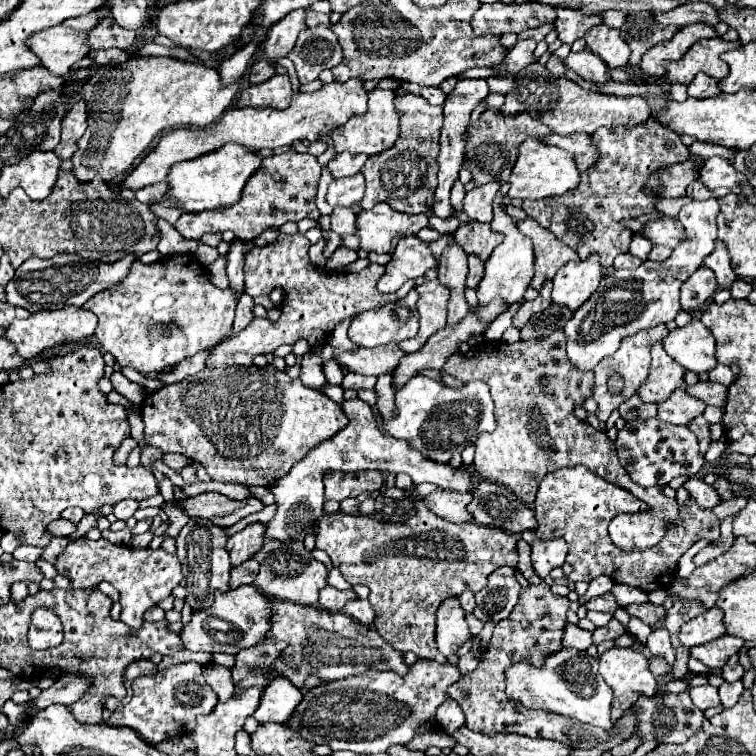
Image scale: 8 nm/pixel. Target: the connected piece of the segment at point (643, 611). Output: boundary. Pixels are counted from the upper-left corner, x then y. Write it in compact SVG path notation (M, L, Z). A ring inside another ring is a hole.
M646 602L646 604L630 604L630 606L626 606L626 610L628 610L628 614L638 616L648 626L656 626L658 622L662 622L666 618L666 608L664 606L656 606L652 602Z

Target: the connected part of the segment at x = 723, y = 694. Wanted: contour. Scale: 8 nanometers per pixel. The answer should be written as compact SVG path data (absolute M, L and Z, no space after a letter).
M738 680L738 682L724 682L720 688L720 700L722 700L722 706L724 708L730 708L730 706L734 706L736 702L738 702L738 698L740 698L740 694L742 694L742 690L744 690L744 686L742 686L742 680Z

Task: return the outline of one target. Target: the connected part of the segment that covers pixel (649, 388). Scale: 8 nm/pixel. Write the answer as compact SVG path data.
M654 344L652 348L652 364L646 384L638 388L638 396L642 402L662 402L676 388L684 386L684 368L666 354L662 344Z

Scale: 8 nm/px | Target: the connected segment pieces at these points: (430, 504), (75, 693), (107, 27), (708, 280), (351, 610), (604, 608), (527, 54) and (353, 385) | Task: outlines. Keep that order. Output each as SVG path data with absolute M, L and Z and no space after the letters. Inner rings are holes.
M438 490L432 492L424 498L426 508L430 508L430 512L434 512L440 518L452 520L456 524L460 522L470 522L470 514L466 512L466 504L472 500L472 494L462 494L462 492L446 492L446 490Z
M66 674L60 676L54 686L46 688L40 692L40 696L34 700L36 708L46 708L50 704L74 704L76 700L80 700L80 696L90 688L90 678L88 676L74 676L74 674Z
M106 16L90 34L88 46L92 50L106 50L106 48L130 48L134 42L134 32L118 26L112 16Z
M702 266L698 268L698 272L694 272L690 276L690 280L686 280L686 284L682 284L680 288L680 306L686 312L696 312L700 310L716 292L718 282L716 276L710 268Z
M360 598L346 602L346 606L342 608L342 612L348 614L350 618L358 620L358 622L364 624L364 626L372 624L372 620L374 620L374 608L370 606L368 600L360 600Z
M608 592L608 594L602 594L602 596L596 596L596 598L588 600L586 608L588 608L588 610L598 610L598 612L610 612L610 614L612 614L612 612L618 608L618 604L616 604L614 594Z
M532 38L526 40L518 40L514 48L510 48L510 52L506 54L506 58L502 60L502 64L492 66L492 70L496 72L498 78L506 78L506 76L516 76L520 70L524 70L526 66L530 66L532 62L538 62L534 58L534 48L536 42Z
M346 374L344 380L342 380L342 388L344 390L372 390L376 384L376 378L370 378L370 376L362 376L362 374Z

